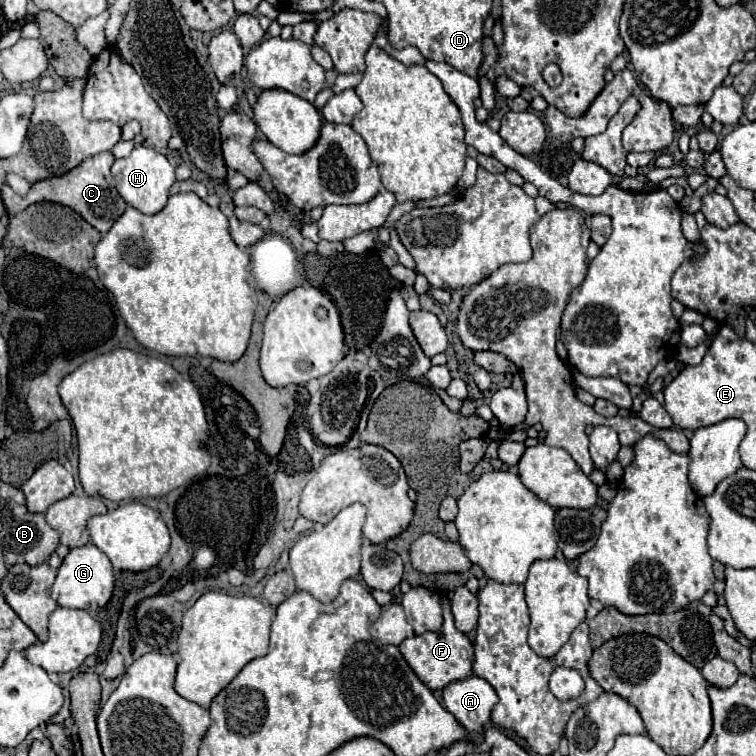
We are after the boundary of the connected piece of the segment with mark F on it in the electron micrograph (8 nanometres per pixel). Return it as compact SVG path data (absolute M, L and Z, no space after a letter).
M447 597L441 599L441 607L443 607L443 627L439 631L427 631L423 635L409 637L399 645L409 667L417 673L417 677L431 691L443 689L445 685L449 685L453 681L469 677L471 665L473 665L473 643L469 641L469 637L465 633L457 631L455 621L453 621L453 613L451 613L451 601Z

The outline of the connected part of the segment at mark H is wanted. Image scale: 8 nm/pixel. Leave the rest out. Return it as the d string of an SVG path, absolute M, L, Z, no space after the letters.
M137 145L129 157L117 159L111 167L111 173L117 183L115 187L117 187L119 195L125 199L125 203L139 209L145 215L159 213L165 207L169 189L175 183L175 167L165 159L163 153L159 153L147 145Z

